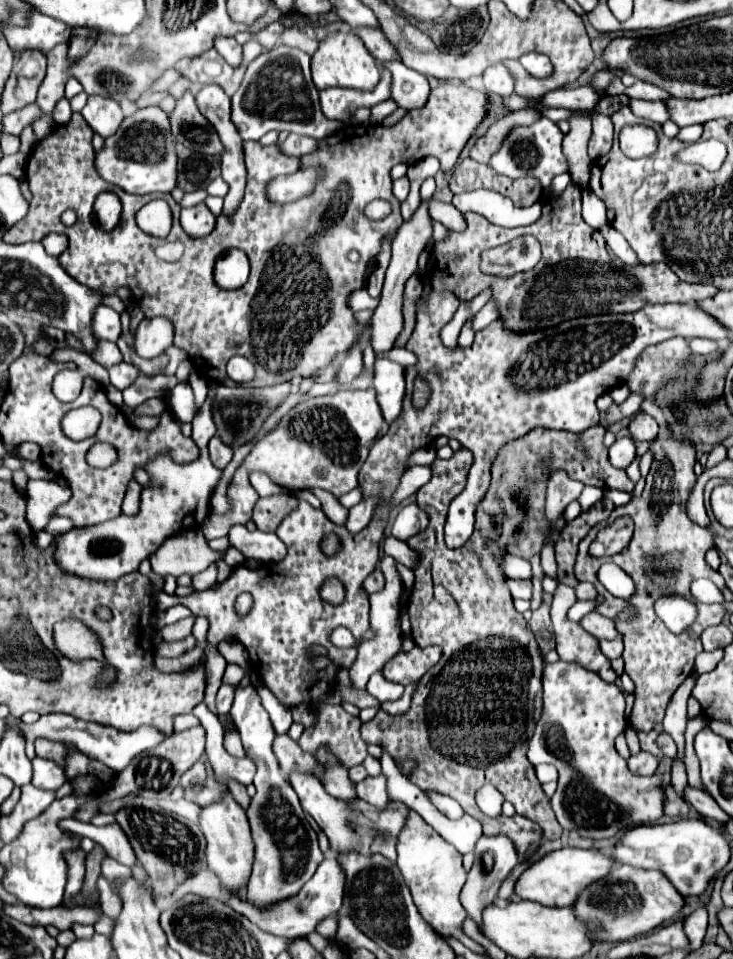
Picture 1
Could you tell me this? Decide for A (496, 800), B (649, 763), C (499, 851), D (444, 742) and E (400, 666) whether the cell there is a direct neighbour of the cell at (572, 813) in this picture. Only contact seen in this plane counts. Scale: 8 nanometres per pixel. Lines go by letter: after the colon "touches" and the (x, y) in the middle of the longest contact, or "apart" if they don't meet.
A: apart
B: touches (634, 773)
C: apart
D: touches (539, 716)
E: apart

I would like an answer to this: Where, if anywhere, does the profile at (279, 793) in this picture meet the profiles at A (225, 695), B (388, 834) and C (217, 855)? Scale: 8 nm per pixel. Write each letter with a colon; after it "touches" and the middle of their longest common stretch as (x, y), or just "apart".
A: touches (233, 700)
B: touches (298, 798)
C: touches (254, 850)

